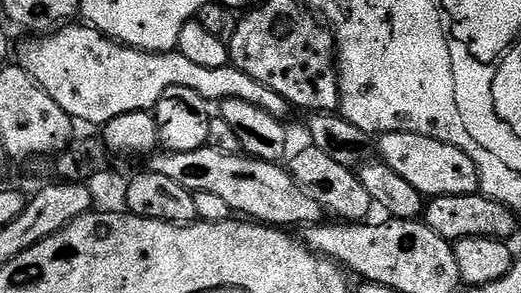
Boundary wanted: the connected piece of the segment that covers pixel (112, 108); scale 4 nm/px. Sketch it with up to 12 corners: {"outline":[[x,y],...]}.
{"outline":[[86,25],[19,47],[18,66],[72,120],[154,112],[169,89],[291,104],[233,65],[124,47]]}

